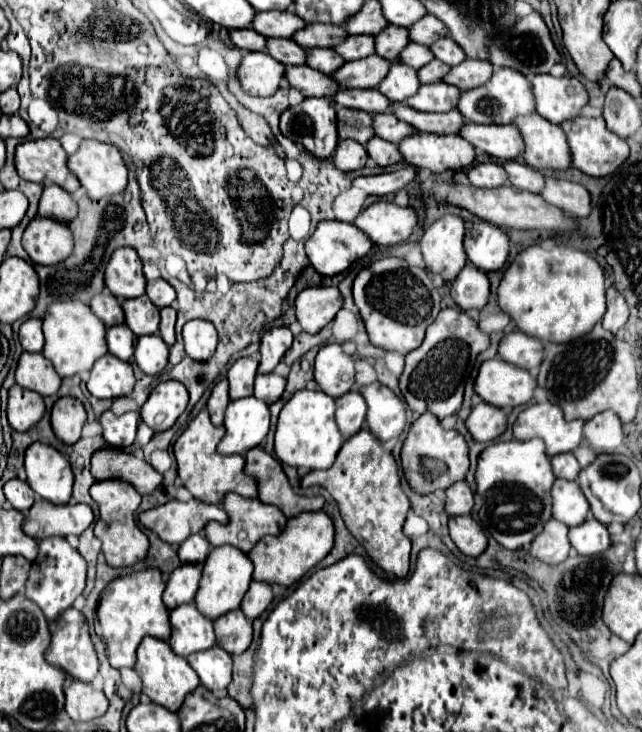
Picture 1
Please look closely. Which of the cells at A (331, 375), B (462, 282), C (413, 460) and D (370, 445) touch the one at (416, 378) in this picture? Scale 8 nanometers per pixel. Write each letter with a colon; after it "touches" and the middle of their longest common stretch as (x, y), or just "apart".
A: apart
B: touches (459, 308)
C: touches (431, 413)
D: apart

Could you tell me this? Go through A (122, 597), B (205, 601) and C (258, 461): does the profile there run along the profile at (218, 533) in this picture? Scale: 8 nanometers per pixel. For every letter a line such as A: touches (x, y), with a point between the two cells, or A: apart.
A: apart
B: touches (230, 545)
C: touches (273, 505)

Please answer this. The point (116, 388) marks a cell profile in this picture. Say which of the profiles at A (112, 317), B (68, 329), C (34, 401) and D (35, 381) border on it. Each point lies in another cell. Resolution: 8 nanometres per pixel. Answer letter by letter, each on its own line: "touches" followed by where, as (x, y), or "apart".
A: apart
B: touches (98, 359)
C: apart
D: apart

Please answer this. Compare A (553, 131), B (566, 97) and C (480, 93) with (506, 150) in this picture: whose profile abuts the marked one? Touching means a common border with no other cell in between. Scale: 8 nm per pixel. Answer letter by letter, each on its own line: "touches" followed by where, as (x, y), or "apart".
A: touches (522, 138)
B: apart
C: touches (489, 123)

